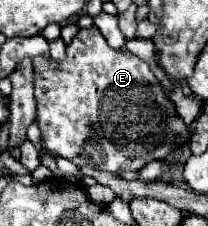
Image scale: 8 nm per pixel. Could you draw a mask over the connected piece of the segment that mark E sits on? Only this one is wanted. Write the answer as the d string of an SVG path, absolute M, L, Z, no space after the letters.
M96 26L88 28L88 30L80 30L72 44L68 44L66 48L66 58L56 62L52 58L34 58L34 96L36 96L36 102L38 102L38 116L36 116L36 124L42 132L42 144L46 150L62 156L62 158L68 158L70 162L74 162L76 166L90 166L90 168L96 168L96 170L108 170L108 172L126 172L126 170L132 170L132 172L138 172L140 168L144 168L148 162L152 160L164 160L168 158L180 144L182 136L186 134L186 124L182 122L182 118L176 114L176 104L166 96L164 88L160 86L158 78L152 74L150 66L140 60L138 56L134 56L132 52L128 52L126 48L122 50L112 50L104 36L100 34L100 30Z

